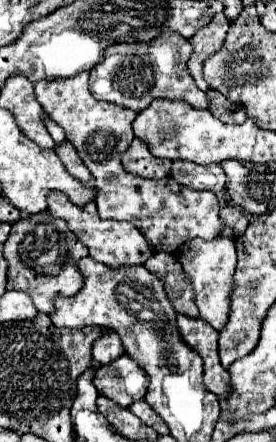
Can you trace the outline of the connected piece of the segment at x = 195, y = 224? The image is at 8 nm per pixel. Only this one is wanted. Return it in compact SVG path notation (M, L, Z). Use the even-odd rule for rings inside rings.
M80 72L72 78L42 80L36 84L36 98L48 116L64 128L66 138L74 144L84 166L90 168L90 174L96 180L96 206L100 218L134 224L148 240L152 252L176 252L188 238L212 240L222 234L224 222L218 214L220 206L216 194L176 184L172 176L148 180L128 174L122 168L120 156L134 140L132 122L136 112L92 98L88 72Z

